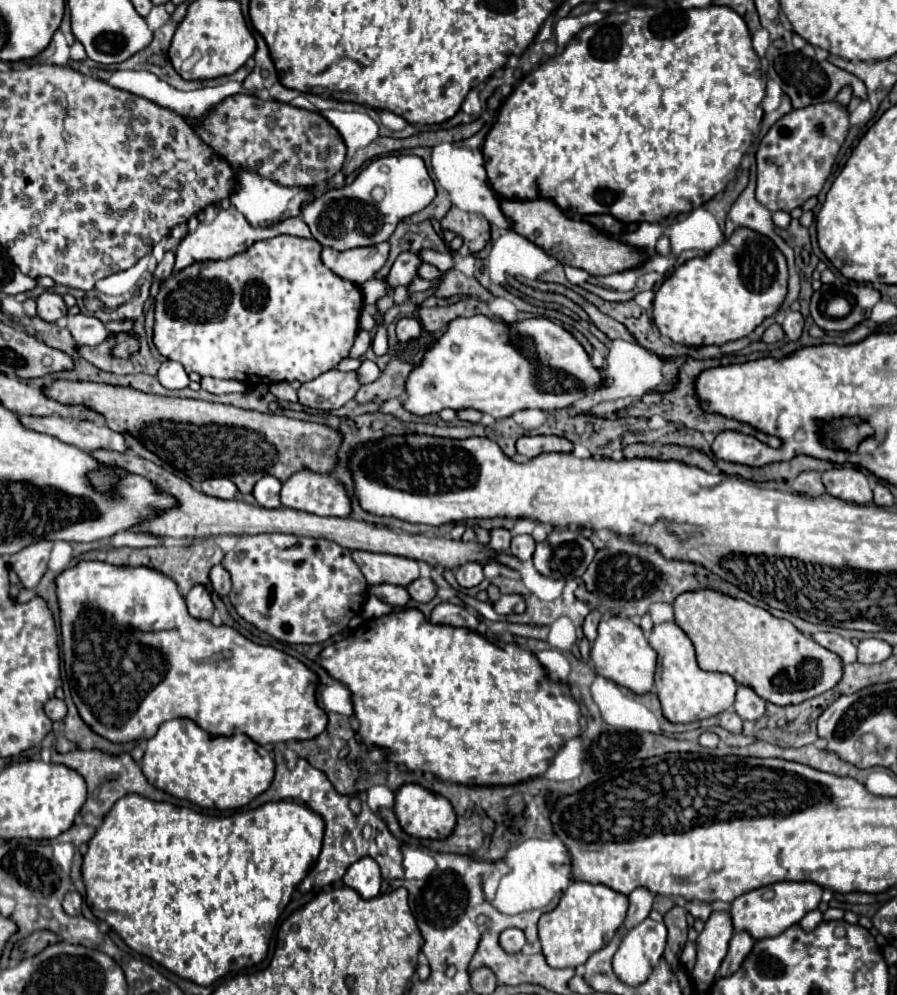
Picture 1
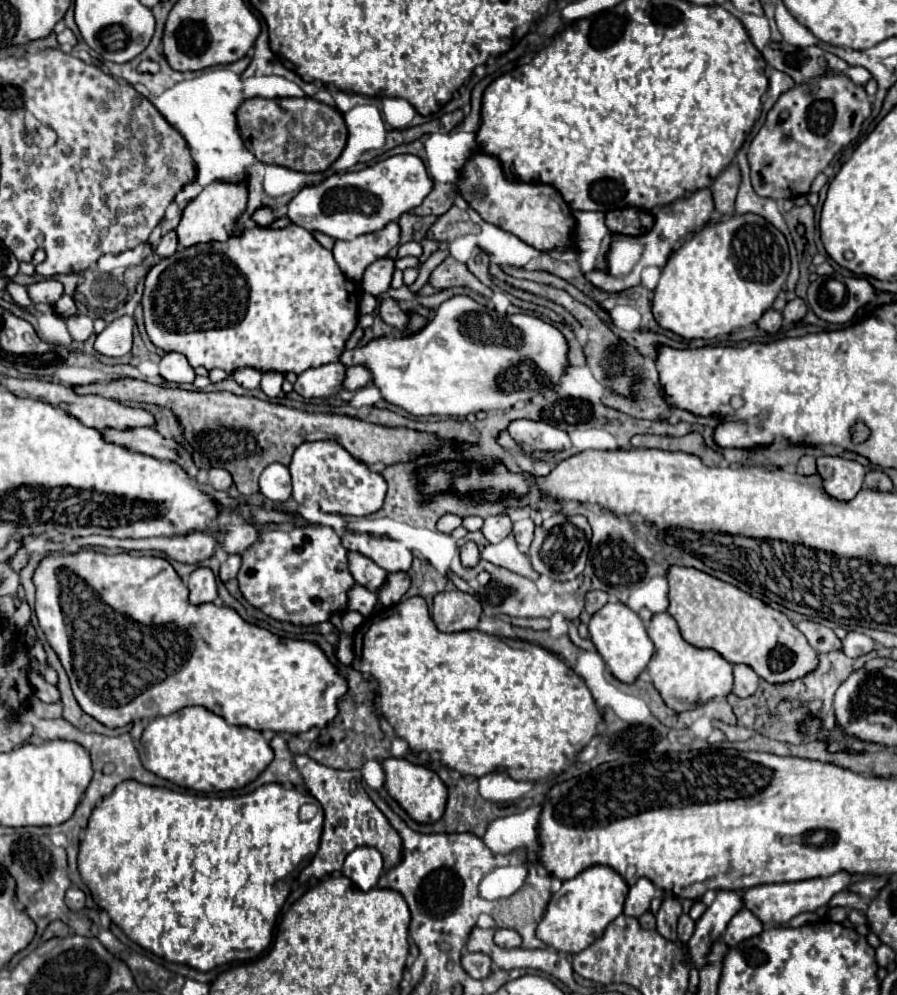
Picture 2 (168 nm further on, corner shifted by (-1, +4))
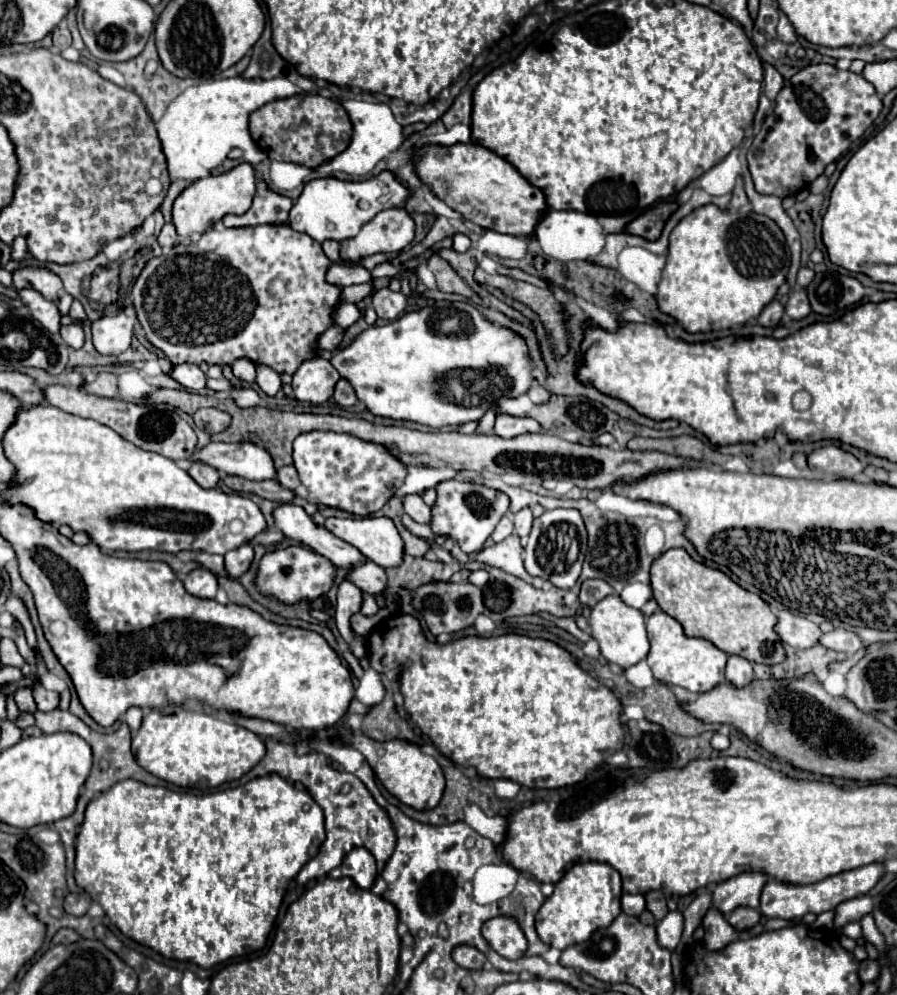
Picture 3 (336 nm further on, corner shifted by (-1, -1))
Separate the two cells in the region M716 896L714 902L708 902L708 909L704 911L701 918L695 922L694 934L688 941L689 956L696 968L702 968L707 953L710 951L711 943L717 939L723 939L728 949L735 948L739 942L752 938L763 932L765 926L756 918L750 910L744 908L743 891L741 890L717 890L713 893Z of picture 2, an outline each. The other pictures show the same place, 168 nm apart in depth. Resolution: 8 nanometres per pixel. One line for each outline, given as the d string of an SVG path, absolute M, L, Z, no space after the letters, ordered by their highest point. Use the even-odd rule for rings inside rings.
M717 890L713 896L716 900L708 902L708 909L695 922L694 934L687 944L692 964L699 969L707 958L711 943L721 939L730 919L744 906L741 890Z
M743 907L730 919L721 939L728 949L735 948L739 942L763 932L764 928L760 919Z

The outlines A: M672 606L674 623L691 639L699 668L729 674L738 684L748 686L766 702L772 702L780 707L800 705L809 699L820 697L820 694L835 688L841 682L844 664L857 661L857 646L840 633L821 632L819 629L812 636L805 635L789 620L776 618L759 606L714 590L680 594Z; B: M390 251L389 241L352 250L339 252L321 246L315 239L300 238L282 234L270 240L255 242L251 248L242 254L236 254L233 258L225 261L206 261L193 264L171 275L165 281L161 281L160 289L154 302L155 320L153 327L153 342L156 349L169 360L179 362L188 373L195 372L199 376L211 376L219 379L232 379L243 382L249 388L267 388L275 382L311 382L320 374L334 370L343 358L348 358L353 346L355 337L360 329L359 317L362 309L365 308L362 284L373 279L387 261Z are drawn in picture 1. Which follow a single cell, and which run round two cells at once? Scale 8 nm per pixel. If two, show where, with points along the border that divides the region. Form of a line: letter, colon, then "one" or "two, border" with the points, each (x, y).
A: two, border (811, 637), (830, 649), (844, 663)
B: two, border (323, 246), (319, 252), (322, 263), (338, 277), (352, 281), (360, 287)

